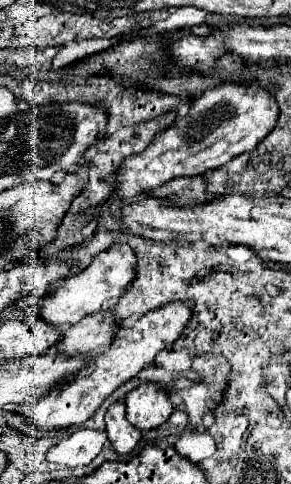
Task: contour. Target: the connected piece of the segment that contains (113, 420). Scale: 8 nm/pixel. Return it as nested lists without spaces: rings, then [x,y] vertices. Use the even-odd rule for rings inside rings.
[[[123,402],[109,406],[109,410],[105,414],[105,426],[107,426],[107,438],[119,454],[129,454],[141,438],[141,430],[137,430],[127,420]],[[135,434],[137,434],[137,440],[135,440]]]

